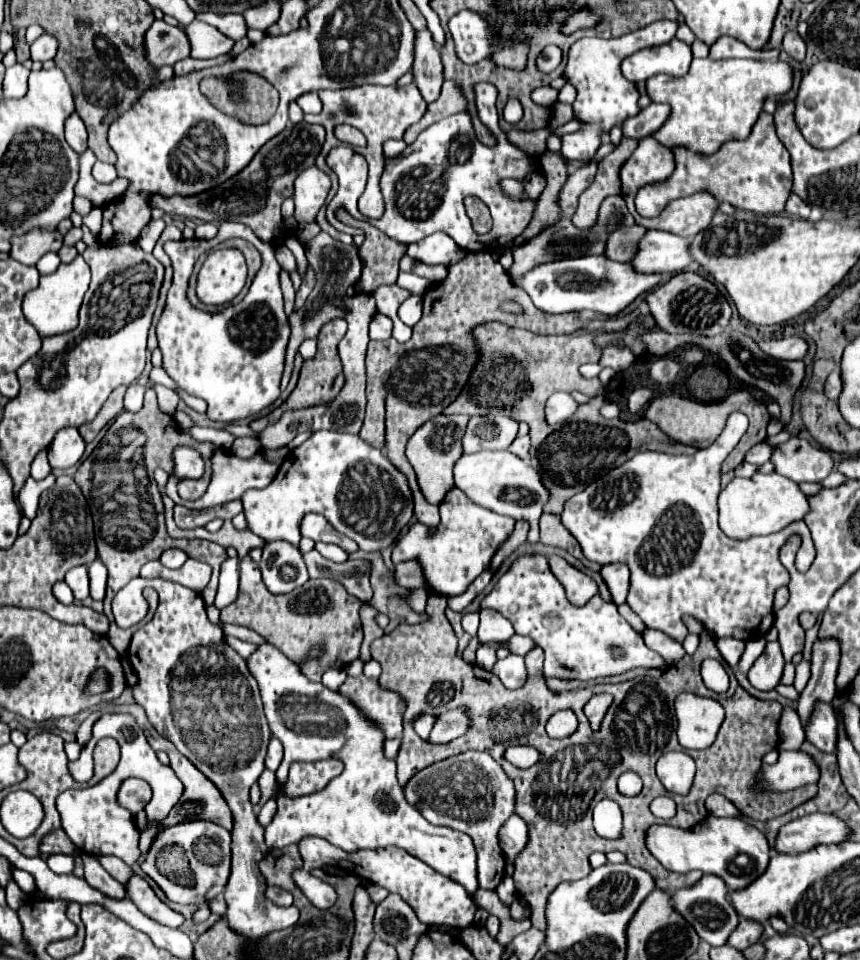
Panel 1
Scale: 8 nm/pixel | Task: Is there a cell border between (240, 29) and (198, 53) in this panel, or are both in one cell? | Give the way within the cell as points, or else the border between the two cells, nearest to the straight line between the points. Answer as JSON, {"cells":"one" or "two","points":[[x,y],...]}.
{"cells":"two","points":[[195,19],[216,27],[223,35],[233,39],[234,42]]}

